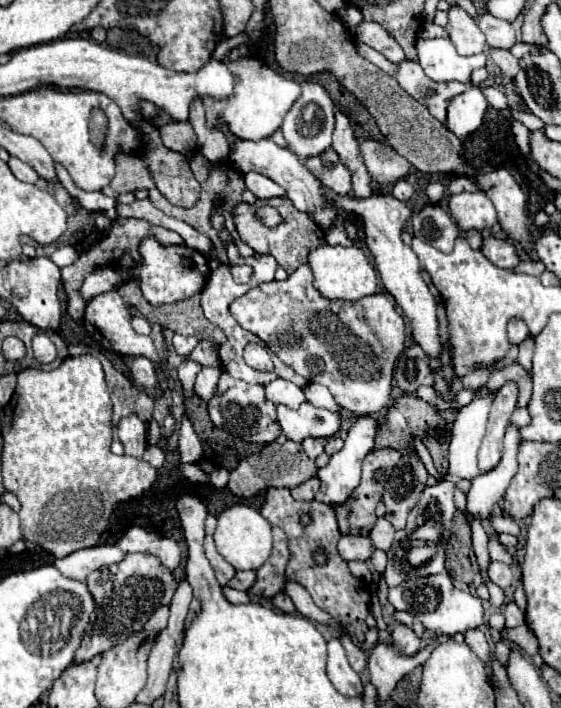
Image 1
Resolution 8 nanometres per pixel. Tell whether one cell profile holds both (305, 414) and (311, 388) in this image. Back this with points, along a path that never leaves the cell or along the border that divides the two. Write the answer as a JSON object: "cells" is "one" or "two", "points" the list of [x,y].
{"cells":"two","points":[[307,402],[311,403],[312,405],[315,405],[316,407],[329,409],[330,411],[339,413]]}

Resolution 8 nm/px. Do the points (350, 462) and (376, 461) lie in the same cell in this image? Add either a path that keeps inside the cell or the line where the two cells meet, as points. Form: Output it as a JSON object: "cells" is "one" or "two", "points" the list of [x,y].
{"cells":"two","points":[[333,506],[343,505],[343,502],[346,502],[347,498],[356,490],[361,481],[363,460],[373,450]]}

